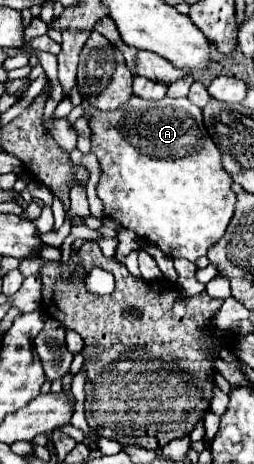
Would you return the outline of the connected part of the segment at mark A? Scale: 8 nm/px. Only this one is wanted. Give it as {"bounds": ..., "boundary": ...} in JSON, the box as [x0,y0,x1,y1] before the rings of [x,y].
{"bounds":[89,97,235,261],"boundary":[[[131,97],[131,101],[123,107],[123,109],[117,109],[117,113],[99,113],[97,109],[91,109],[93,111],[93,119],[89,123],[91,131],[93,131],[93,141],[91,141],[91,149],[93,153],[97,155],[99,163],[101,163],[101,181],[99,181],[99,199],[103,201],[103,211],[107,217],[115,219],[121,227],[127,227],[131,231],[135,231],[137,237],[157,245],[165,255],[177,259],[177,257],[183,257],[183,259],[189,259],[189,261],[195,261],[197,257],[203,257],[207,255],[209,247],[213,247],[225,233],[233,213],[235,213],[235,193],[231,191],[231,185],[233,185],[233,177],[223,169],[221,165],[221,153],[219,149],[215,147],[215,143],[211,141],[209,133],[207,133],[207,127],[203,123],[203,115],[201,115],[201,109],[197,105],[193,105],[189,99],[171,99],[171,97],[165,97],[161,101],[143,101],[139,97]]]}

